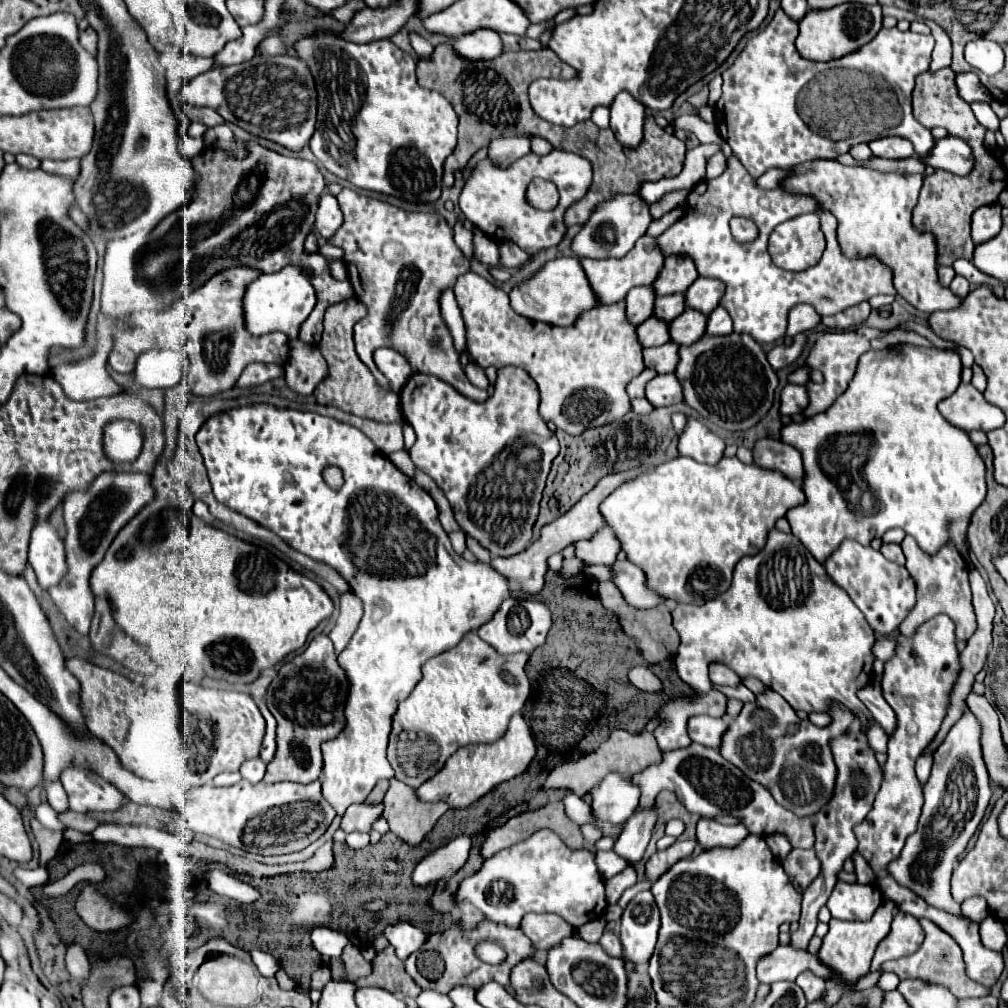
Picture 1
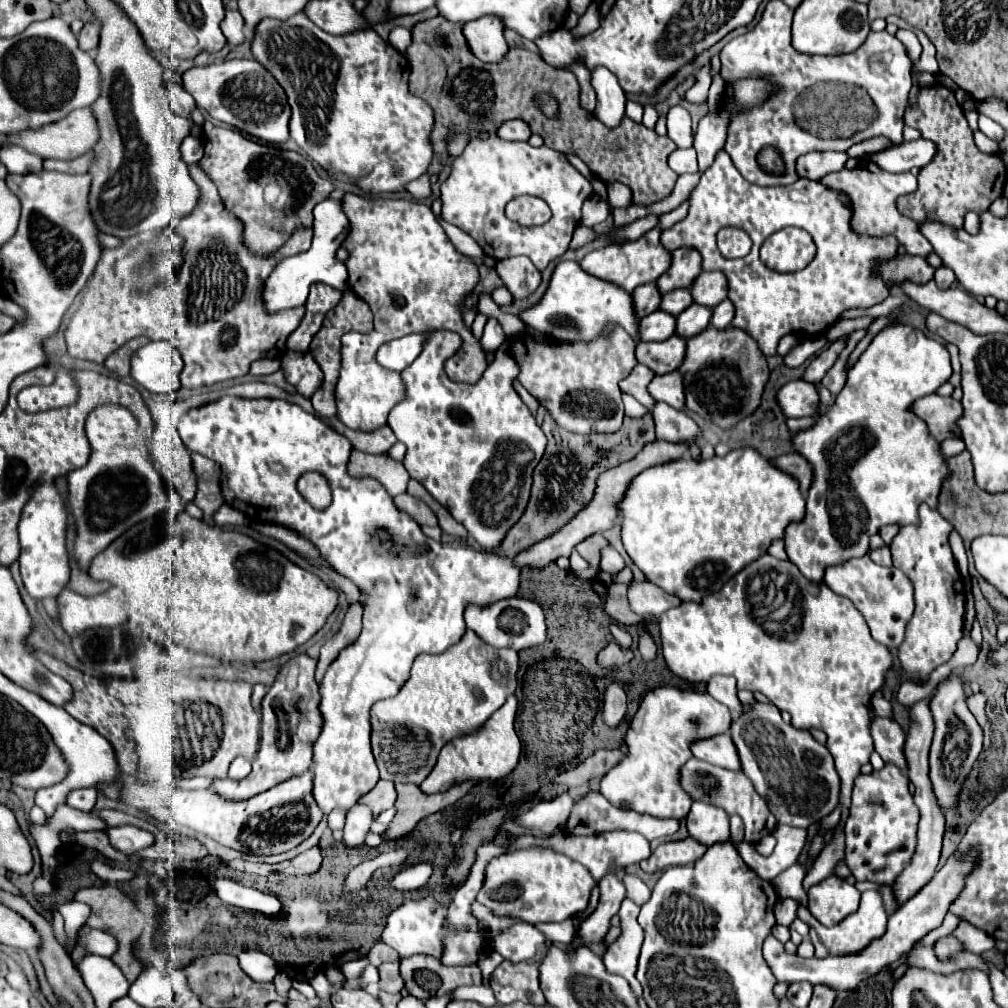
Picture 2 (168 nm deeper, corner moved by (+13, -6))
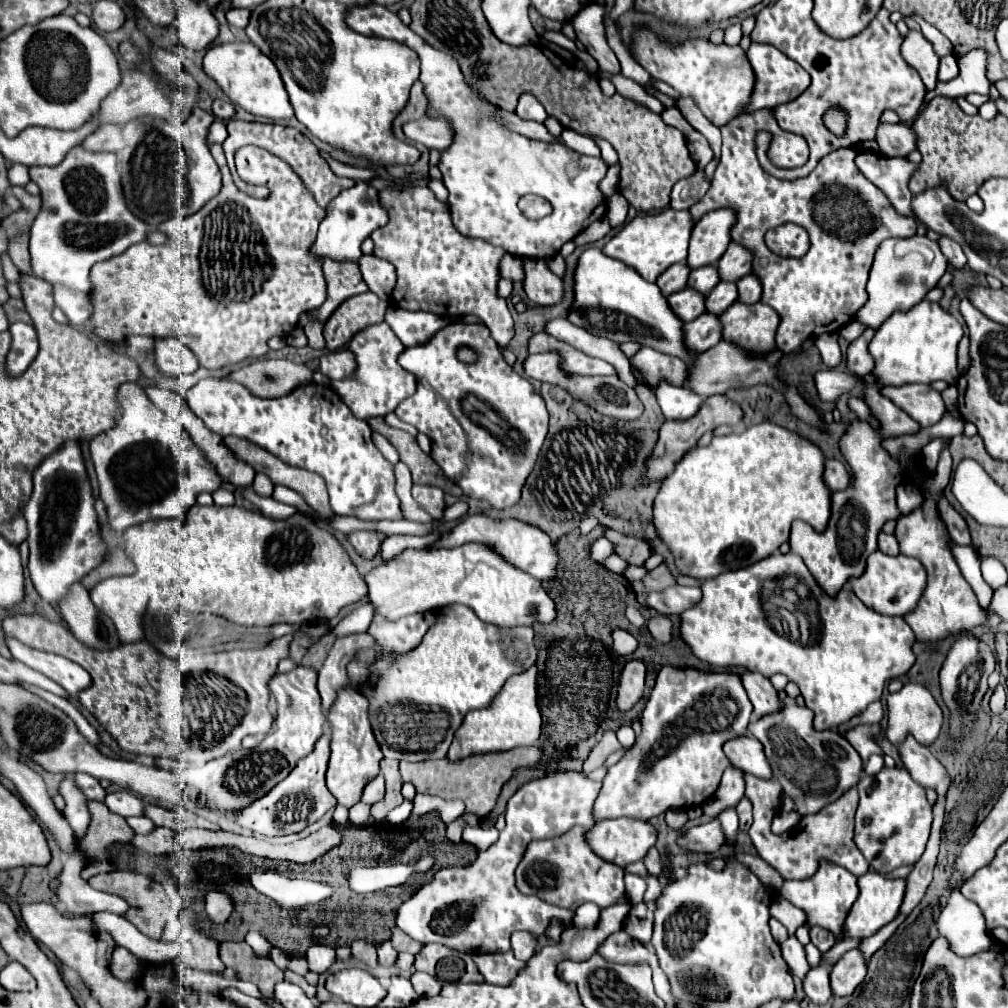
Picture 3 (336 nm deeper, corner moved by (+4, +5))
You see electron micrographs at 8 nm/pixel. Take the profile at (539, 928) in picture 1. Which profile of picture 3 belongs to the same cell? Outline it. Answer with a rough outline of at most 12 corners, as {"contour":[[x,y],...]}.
{"contour":[[526,931],[512,935],[512,953],[528,961],[536,951],[536,937]]}

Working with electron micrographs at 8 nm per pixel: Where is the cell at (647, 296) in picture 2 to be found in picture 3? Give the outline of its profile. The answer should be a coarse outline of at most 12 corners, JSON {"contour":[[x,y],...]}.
{"contour":[[676,263],[656,285],[668,297],[688,285],[688,263]]}

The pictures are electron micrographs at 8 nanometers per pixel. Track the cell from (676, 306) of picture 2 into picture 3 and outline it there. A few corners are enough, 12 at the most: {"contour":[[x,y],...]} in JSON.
{"contour":[[718,267],[692,269],[688,287],[710,293],[718,285]]}

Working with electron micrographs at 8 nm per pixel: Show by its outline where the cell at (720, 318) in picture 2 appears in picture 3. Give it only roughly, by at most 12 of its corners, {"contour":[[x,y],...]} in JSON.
{"contour":[[746,275],[736,285],[738,301],[754,305],[762,297],[762,283]]}

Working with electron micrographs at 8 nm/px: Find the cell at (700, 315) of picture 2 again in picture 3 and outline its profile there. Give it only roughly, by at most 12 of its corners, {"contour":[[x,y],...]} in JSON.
{"contour":[[720,281],[706,311],[722,315],[736,299],[736,283]]}

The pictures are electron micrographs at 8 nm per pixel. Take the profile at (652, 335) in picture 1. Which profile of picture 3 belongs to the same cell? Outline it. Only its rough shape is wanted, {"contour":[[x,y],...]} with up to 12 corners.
{"contour":[[686,287],[668,297],[682,321],[706,313],[706,295]]}

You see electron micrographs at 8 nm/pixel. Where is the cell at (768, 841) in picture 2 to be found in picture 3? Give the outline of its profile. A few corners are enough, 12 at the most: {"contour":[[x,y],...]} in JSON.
{"contour":[[780,811],[772,821],[772,831],[776,835],[792,829],[800,815]]}

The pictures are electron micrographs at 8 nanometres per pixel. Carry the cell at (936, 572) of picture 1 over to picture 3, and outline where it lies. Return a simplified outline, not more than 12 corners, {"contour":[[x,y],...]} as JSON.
{"contour":[[940,453],[924,503],[900,517],[900,553],[926,569],[904,615],[932,647],[974,625],[998,625],[980,607],[938,515],[952,457]]}

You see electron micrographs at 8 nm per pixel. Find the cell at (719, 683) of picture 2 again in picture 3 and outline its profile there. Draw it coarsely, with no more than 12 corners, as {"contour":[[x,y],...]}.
{"contour":[[744,673],[742,683],[754,719],[782,709],[778,691],[760,673]]}

